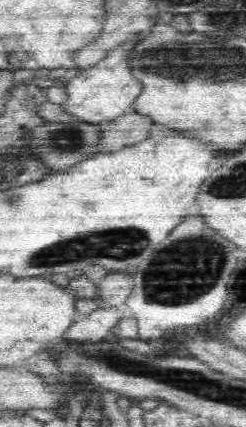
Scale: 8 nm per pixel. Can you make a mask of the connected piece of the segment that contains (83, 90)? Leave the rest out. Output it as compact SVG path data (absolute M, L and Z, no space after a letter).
M121 45L107 53L107 56L92 69L78 71L78 75L74 75L72 79L65 82L67 96L58 104L62 111L68 114L69 121L82 120L82 122L100 126L131 111L134 97L140 94L140 83L130 72L126 71L126 67L128 67L126 53L128 51L130 51L130 45L128 47Z

